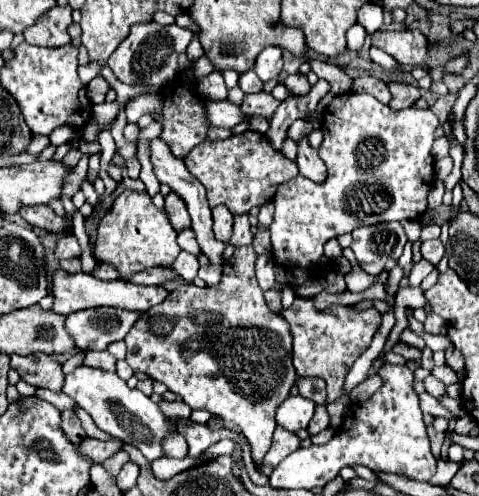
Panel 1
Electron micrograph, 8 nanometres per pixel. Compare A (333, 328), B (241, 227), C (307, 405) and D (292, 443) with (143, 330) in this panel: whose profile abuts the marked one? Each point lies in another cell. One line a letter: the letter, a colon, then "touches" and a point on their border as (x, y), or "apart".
A: touches (291, 343)
B: touches (243, 245)
C: touches (276, 410)
D: touches (268, 448)

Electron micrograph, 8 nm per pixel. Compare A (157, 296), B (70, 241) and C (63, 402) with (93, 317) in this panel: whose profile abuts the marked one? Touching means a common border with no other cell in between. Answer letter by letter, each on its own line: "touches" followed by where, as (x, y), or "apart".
A: touches (104, 306)
B: apart
C: apart

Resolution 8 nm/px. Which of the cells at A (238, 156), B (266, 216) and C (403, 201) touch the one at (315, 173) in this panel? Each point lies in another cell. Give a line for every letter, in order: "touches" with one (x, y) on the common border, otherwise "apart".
A: touches (297, 168)
B: apart
C: touches (326, 171)

